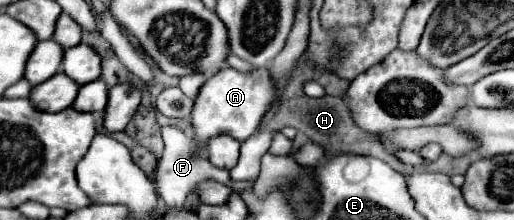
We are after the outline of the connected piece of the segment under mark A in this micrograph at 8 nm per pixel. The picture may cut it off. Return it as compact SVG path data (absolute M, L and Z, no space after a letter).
M225 67L201 87L199 97L195 99L191 115L195 139L199 143L207 143L207 139L215 135L231 135L243 142L259 131L265 113L273 107L275 101L275 79L271 79L271 73L267 69L251 69L247 73L241 73L237 69Z

